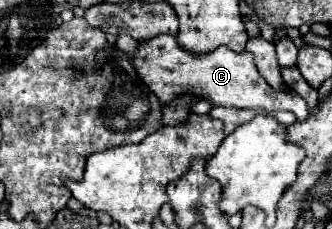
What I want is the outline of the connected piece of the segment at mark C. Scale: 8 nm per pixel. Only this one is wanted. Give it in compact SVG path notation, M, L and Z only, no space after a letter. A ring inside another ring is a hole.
M158 35L154 39L146 39L138 43L130 61L138 73L138 77L158 95L160 103L170 103L172 99L194 93L196 97L208 99L214 105L236 107L236 109L266 109L266 111L292 111L300 121L306 119L308 107L306 101L296 91L274 91L268 83L258 75L254 67L254 59L248 51L236 53L228 47L218 47L206 55L192 55L178 47L176 39L170 35Z

